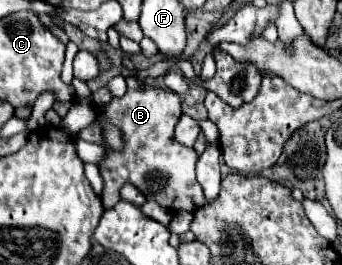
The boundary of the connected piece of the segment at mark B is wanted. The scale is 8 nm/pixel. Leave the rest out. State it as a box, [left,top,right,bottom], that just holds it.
[78,79,204,211]

